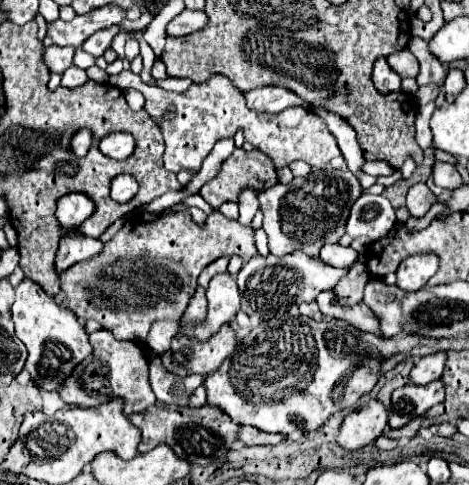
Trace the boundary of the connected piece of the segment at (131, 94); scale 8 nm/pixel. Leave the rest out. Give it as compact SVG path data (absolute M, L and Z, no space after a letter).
M126 89L126 91L124 91L124 97L126 97L130 109L140 111L140 109L144 107L144 95L142 95L140 91L136 91L136 89Z

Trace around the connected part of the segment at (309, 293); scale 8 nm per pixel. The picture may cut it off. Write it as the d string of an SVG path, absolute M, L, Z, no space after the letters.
M294 251L286 257L260 257L248 259L238 273L238 287L242 295L240 309L250 317L260 317L264 321L282 317L290 307L298 307L300 303L310 303L322 291L334 289L334 285L346 275L348 269L336 269L322 263L320 257L308 257L302 251Z

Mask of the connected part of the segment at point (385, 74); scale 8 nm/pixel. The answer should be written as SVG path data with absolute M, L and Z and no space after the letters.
M378 59L378 61L374 63L372 81L374 81L374 87L376 87L380 93L400 91L400 77L394 75L394 71L390 71L390 65L386 63L386 59Z

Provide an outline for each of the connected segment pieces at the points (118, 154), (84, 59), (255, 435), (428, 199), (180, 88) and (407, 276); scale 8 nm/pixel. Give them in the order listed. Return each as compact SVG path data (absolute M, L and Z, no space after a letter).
M108 133L98 143L98 149L110 159L126 159L130 155L128 147L134 147L134 139L128 133Z
M76 49L76 55L72 59L72 65L74 67L80 67L80 69L88 69L90 65L94 65L94 57L90 53L86 53L84 49Z
M240 427L236 439L248 447L250 445L264 445L264 433L260 433L256 427Z
M418 183L414 187L410 187L408 195L406 195L406 207L410 211L412 217L420 219L428 213L428 209L434 205L436 197L428 191L428 187L424 183Z
M166 78L154 81L155 84L165 90L183 93L192 84L189 78Z
M414 255L404 259L404 263L396 271L396 285L402 291L418 291L428 279L438 271L438 259L434 255Z

